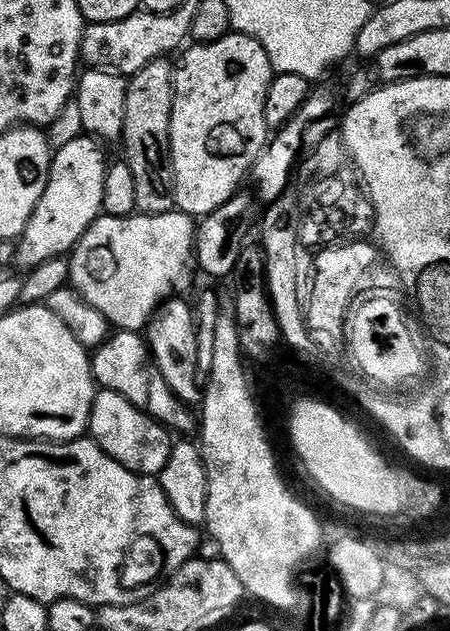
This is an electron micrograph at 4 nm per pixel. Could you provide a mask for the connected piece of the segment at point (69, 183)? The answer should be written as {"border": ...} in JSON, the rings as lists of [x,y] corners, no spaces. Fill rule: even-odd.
{"border":[[[80,134],[54,149],[49,164],[47,186],[16,241],[16,266],[30,270],[47,259],[66,255],[102,213],[102,196],[107,167],[102,143],[92,135]]]}

